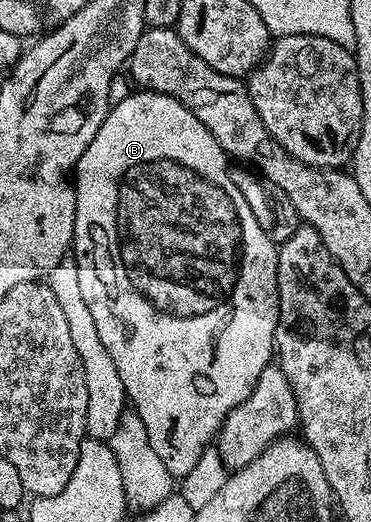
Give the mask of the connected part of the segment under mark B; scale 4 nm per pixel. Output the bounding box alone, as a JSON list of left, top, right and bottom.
[71,90,279,478]

